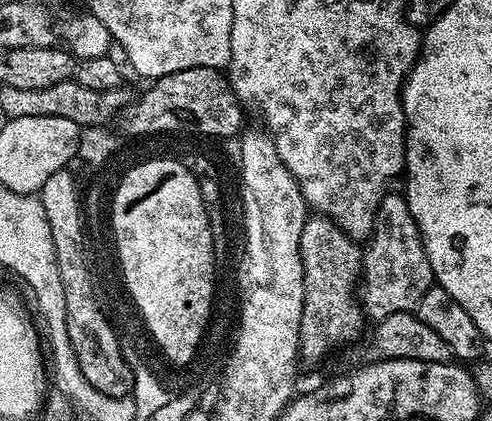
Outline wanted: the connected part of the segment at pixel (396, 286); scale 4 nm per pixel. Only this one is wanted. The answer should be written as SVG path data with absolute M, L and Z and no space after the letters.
M385 195L379 210L376 211L376 224L372 228L372 235L362 252L362 283L358 288L358 296L365 313L371 319L373 316L373 321L379 322L396 311L412 312L433 287L432 267L428 261L418 226L408 209L408 201L403 195Z

